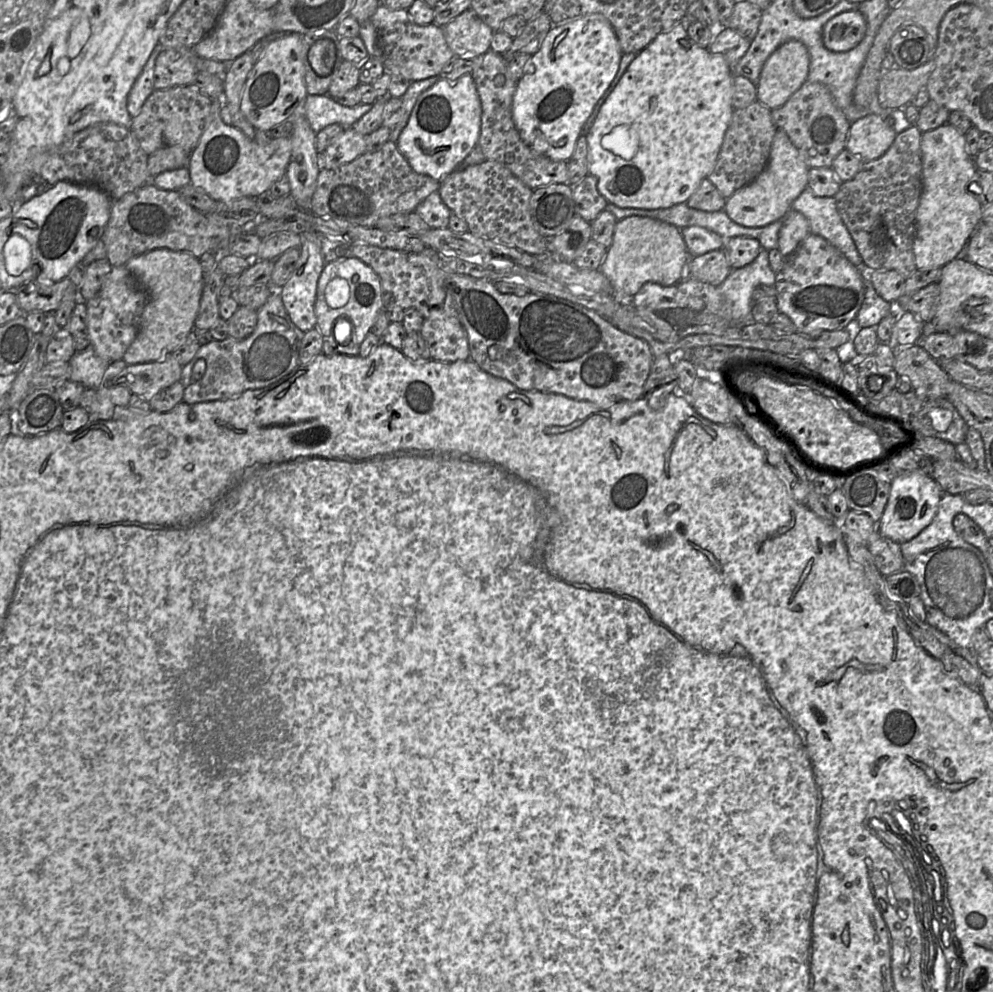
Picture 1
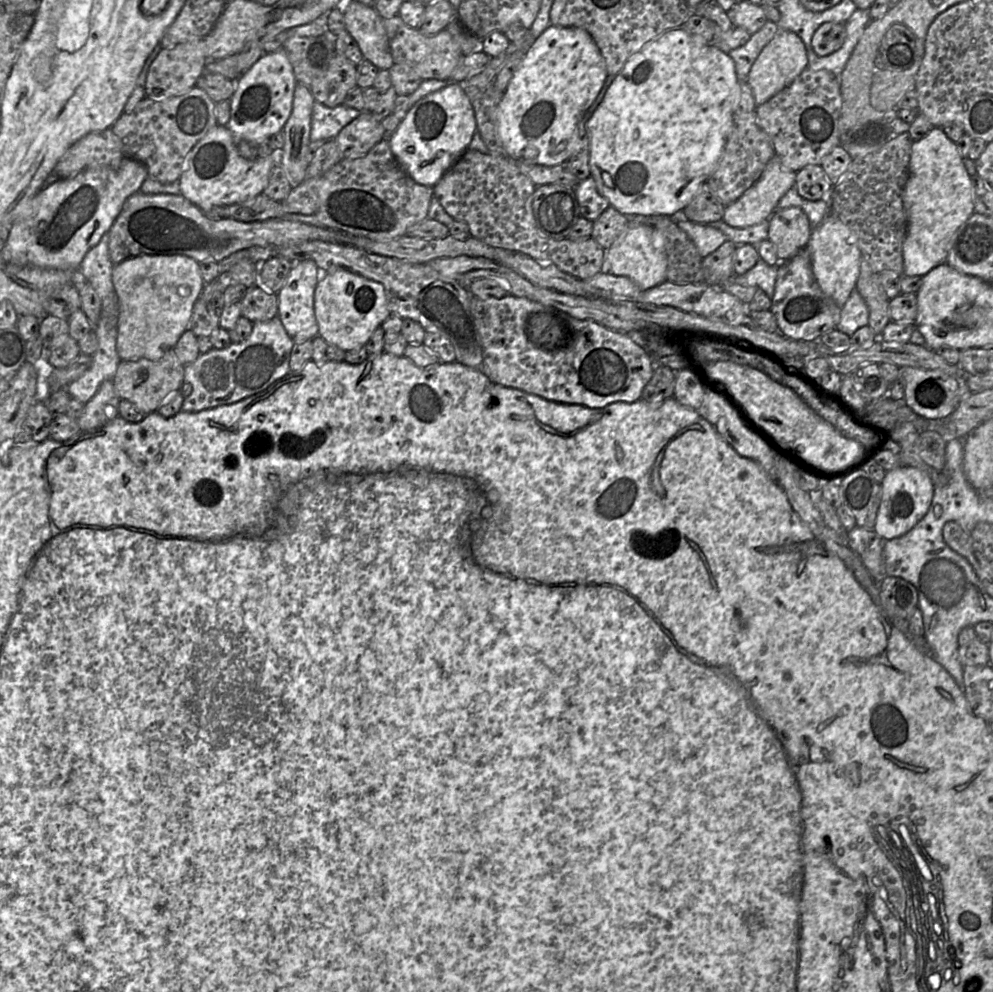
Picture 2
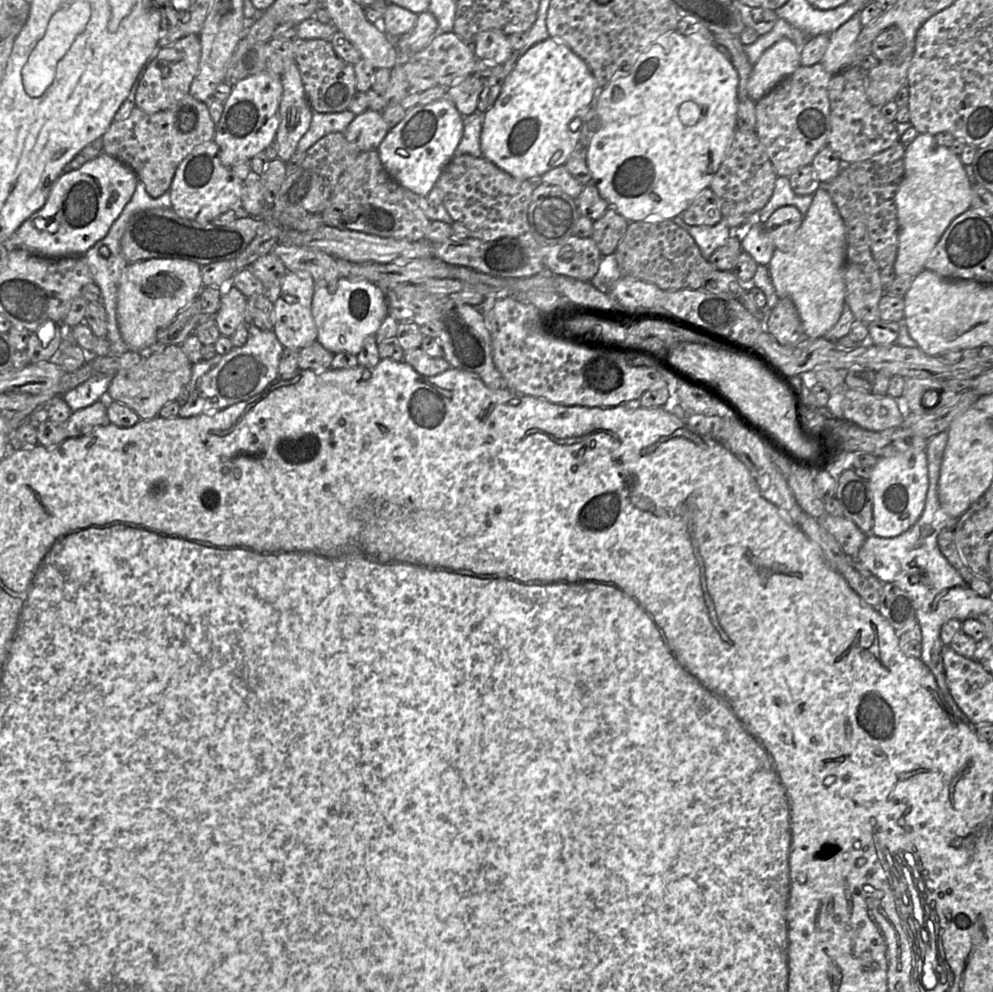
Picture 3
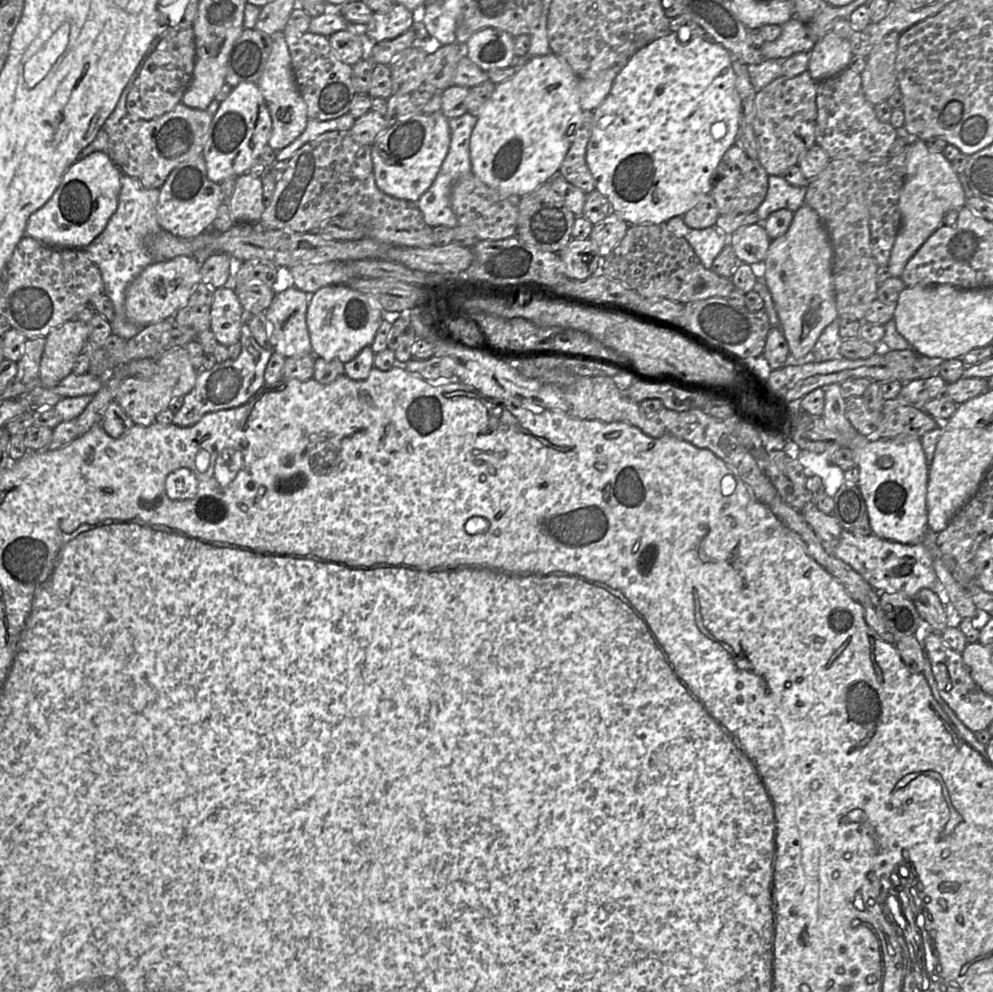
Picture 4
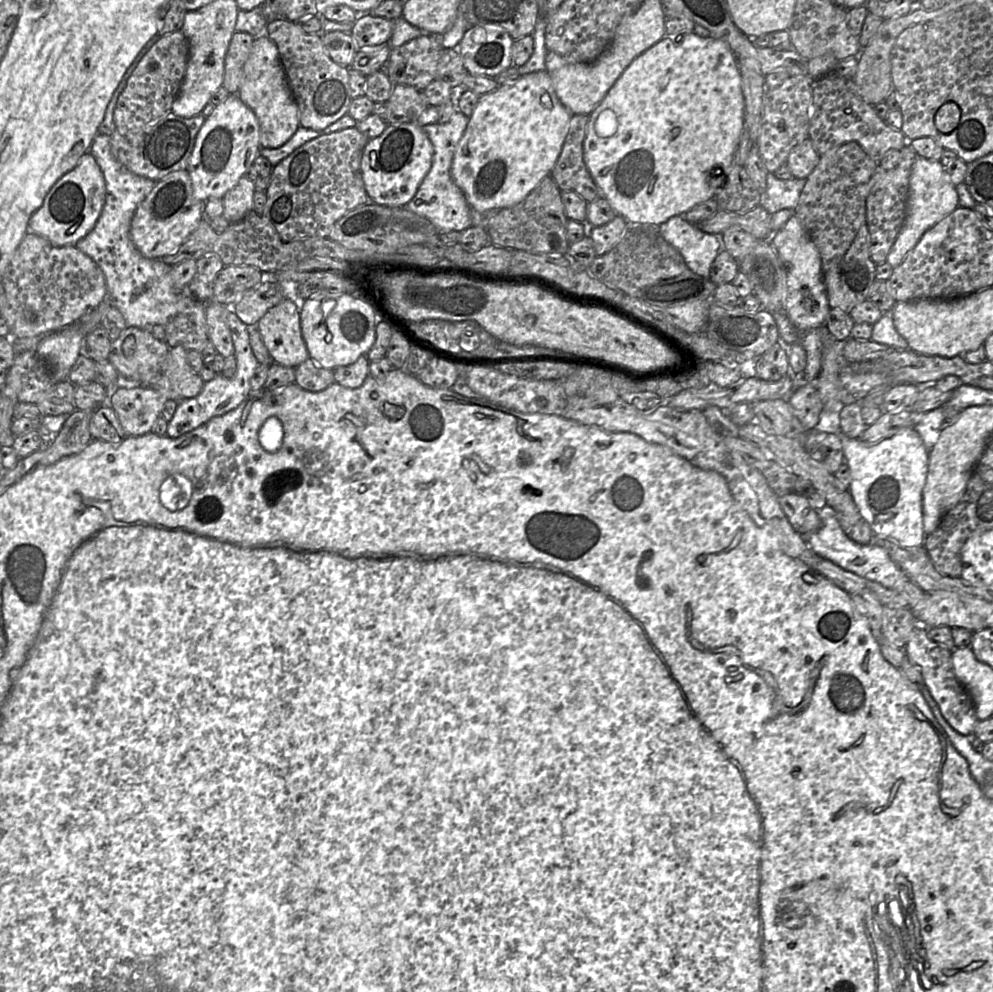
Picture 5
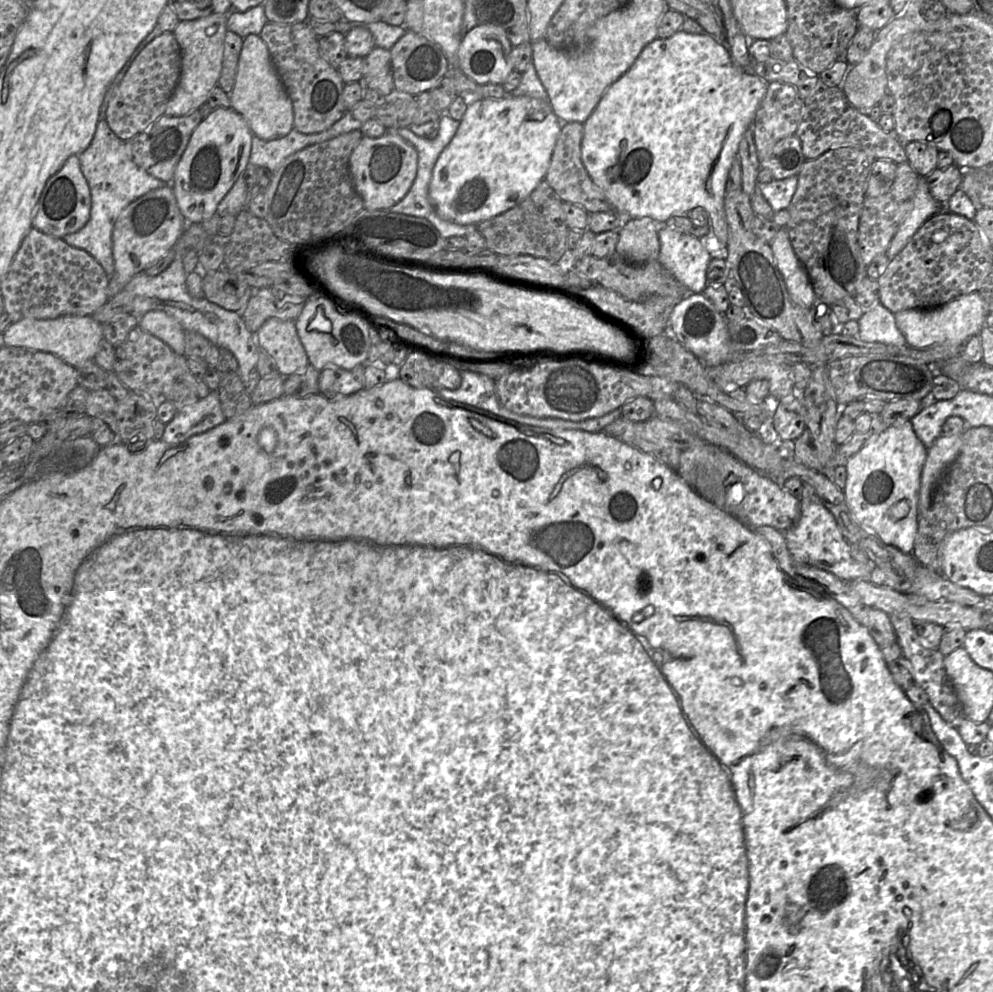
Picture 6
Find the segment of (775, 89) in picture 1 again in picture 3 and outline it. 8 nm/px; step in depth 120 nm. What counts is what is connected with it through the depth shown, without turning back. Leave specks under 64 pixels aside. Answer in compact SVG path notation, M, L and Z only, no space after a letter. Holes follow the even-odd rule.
M784 38L768 48L753 65L748 95L759 101L784 78L801 66L801 47Z

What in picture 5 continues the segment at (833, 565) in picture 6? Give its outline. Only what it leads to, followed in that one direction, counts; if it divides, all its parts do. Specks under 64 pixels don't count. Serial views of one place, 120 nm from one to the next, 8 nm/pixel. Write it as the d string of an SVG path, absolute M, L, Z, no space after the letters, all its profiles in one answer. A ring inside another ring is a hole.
M826 506L817 511L822 520L821 527L810 535L803 535L809 547L820 557L846 571L875 581L887 589L893 589L904 574L890 558L886 549L874 544L860 545L849 539L837 521L835 512L830 507Z

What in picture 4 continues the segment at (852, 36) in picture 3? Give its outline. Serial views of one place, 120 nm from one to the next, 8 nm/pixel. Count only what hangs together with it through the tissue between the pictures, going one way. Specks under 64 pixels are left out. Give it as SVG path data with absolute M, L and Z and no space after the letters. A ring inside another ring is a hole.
M828 32L809 52L807 71L815 81L824 81L848 69L853 57L850 42L834 32Z

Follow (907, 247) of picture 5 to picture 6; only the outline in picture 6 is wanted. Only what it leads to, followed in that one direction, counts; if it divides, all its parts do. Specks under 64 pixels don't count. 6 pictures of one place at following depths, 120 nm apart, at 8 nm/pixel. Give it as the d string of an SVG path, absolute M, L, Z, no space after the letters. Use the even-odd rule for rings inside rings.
M920 176L914 194L913 206L895 233L886 252L889 260L894 258L909 242L920 226L942 210L929 191L926 177Z

